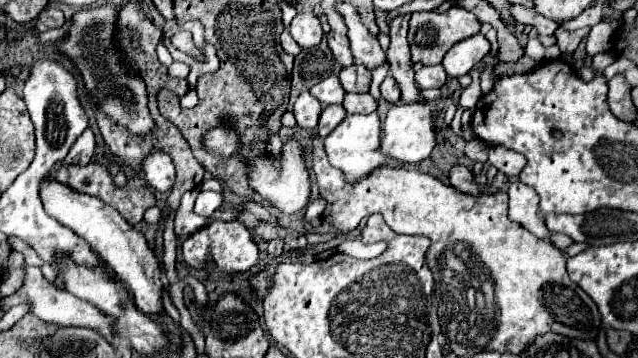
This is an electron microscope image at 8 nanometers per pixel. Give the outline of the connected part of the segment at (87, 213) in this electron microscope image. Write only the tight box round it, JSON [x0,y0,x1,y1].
[39,177,163,315]

